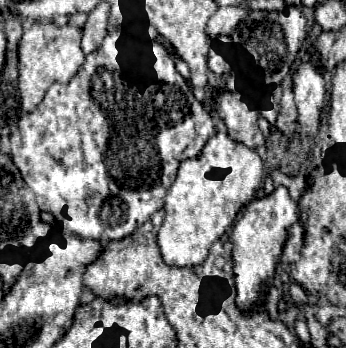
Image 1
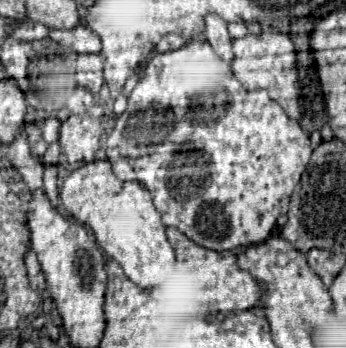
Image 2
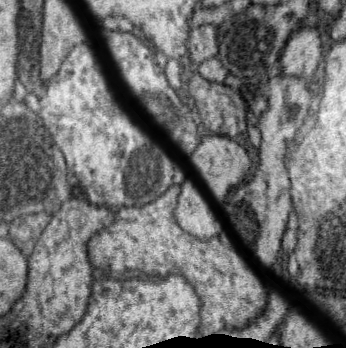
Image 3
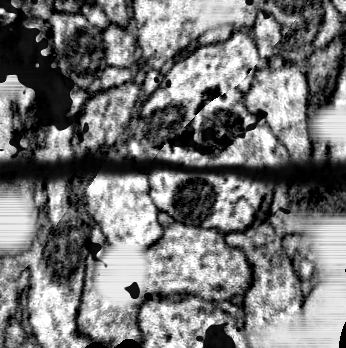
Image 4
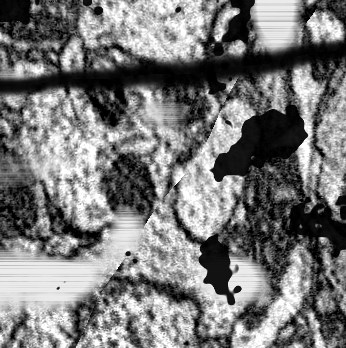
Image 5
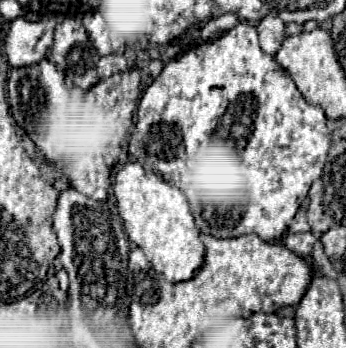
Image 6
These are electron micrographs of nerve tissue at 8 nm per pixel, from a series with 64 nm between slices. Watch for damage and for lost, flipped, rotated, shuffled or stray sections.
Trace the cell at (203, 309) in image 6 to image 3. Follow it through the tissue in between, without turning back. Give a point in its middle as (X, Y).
(148, 242)

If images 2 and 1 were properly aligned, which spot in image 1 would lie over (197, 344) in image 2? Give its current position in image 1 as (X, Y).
(140, 331)

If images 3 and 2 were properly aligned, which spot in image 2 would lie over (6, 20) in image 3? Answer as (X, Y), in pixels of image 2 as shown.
(330, 53)

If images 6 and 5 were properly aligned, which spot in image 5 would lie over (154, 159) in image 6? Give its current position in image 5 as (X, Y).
(196, 127)

